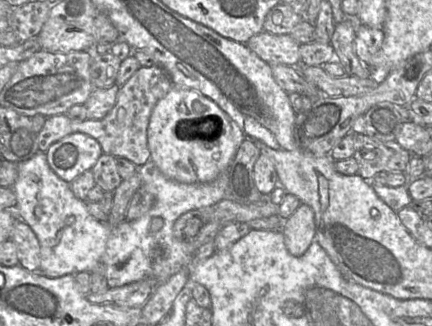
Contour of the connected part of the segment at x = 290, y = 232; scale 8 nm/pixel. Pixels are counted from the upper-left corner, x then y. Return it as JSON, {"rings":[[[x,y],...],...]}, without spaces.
{"rings":[[[300,204],[296,211],[283,222],[282,233],[289,253],[293,256],[303,255],[316,235],[312,208],[307,204]]]}

